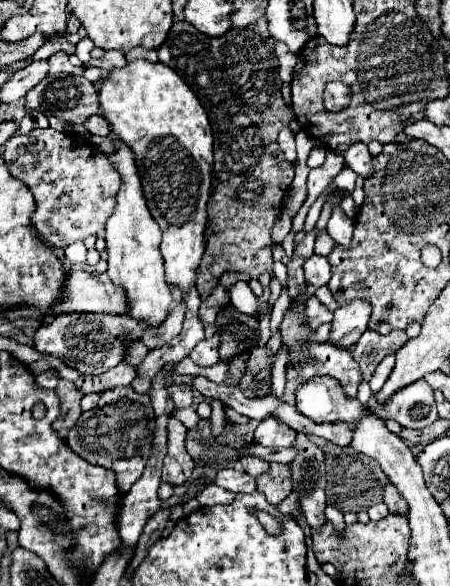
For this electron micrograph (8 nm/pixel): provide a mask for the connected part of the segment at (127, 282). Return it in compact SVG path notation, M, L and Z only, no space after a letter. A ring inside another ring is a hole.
M114 138L116 154L112 154L114 166L120 170L122 186L116 196L116 210L106 222L106 250L108 250L108 276L114 286L122 288L128 300L128 316L144 322L150 328L160 326L170 312L170 288L164 282L164 264L160 258L160 226L150 216L142 196L140 178L136 174L134 158L128 146Z

